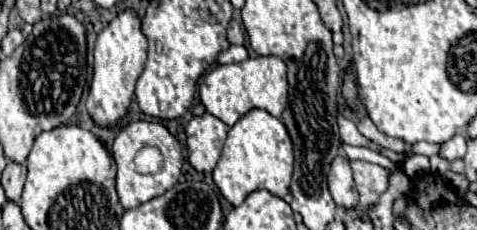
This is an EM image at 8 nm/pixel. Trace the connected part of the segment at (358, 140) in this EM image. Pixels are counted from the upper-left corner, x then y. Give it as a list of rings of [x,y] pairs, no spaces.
[[[337,114],[337,126],[339,126],[339,134],[341,134],[341,140],[345,144],[351,144],[351,146],[369,146],[373,150],[381,150],[377,148],[375,144],[367,142],[367,138],[363,134],[359,134],[355,122],[351,122],[349,118],[345,118],[343,114]]]

